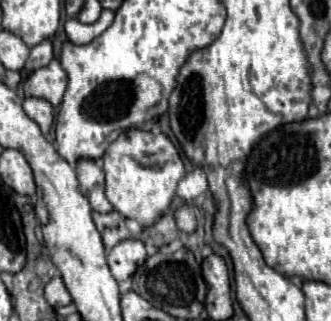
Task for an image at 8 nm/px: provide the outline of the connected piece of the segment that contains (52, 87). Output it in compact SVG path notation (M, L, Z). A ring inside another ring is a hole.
M54 58L48 66L32 72L24 82L24 96L36 96L48 100L52 106L62 102L64 90L68 84L68 76L60 62Z

